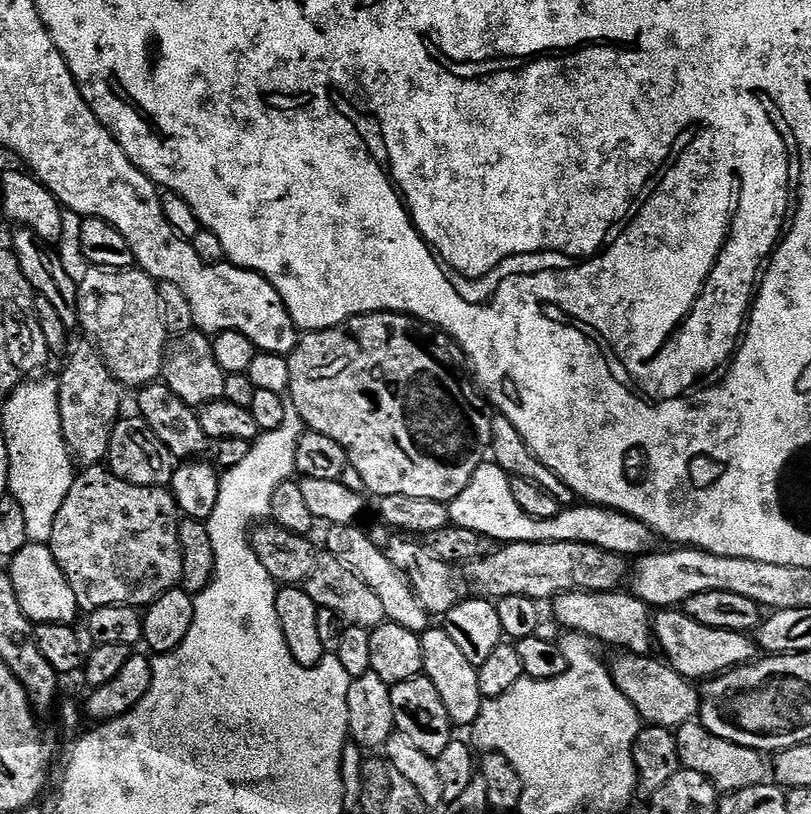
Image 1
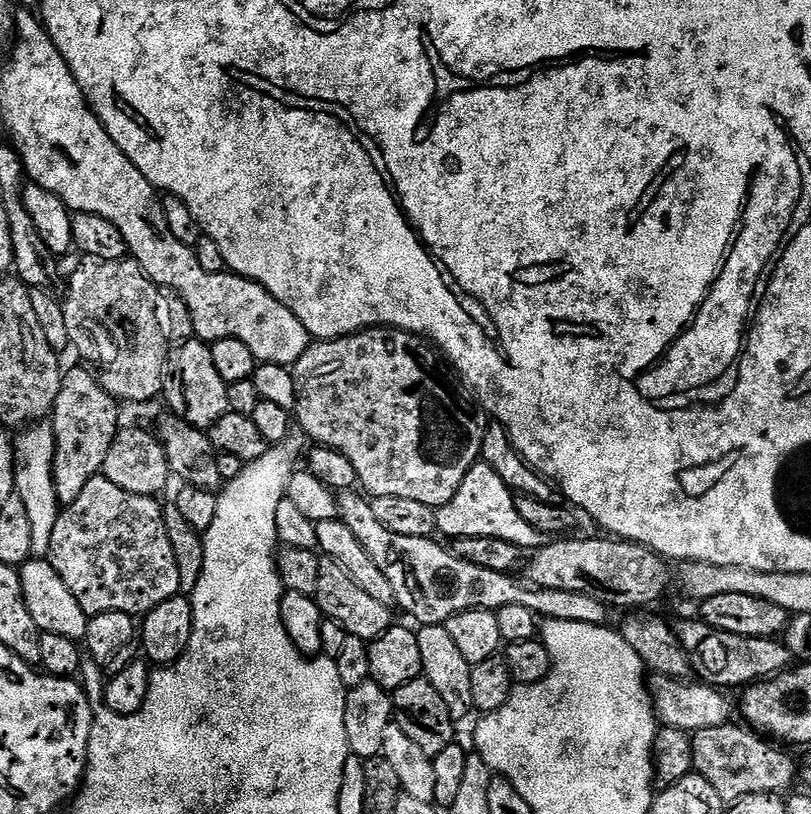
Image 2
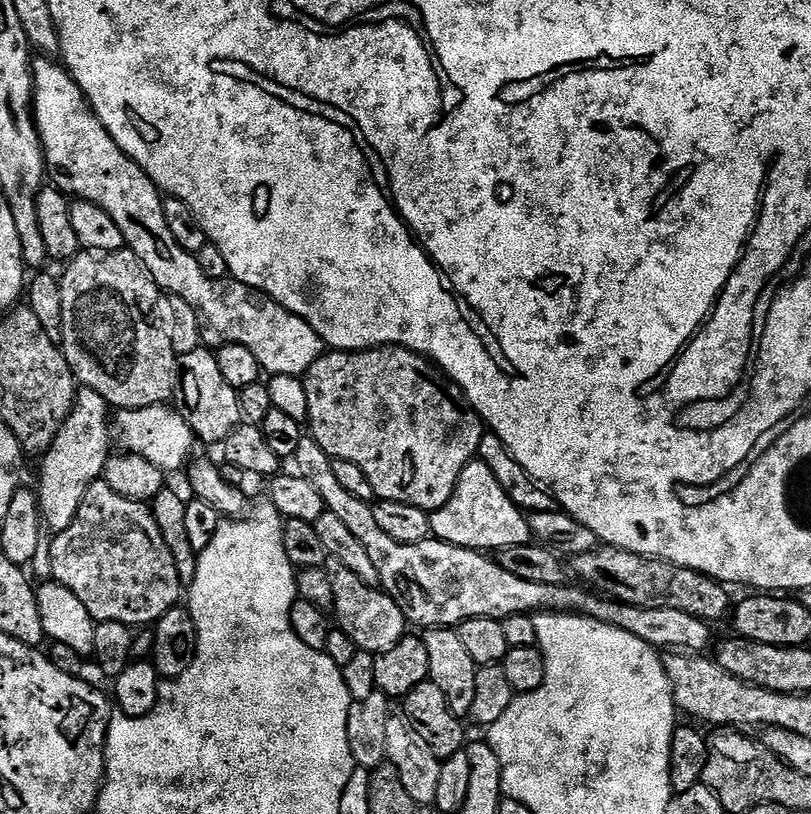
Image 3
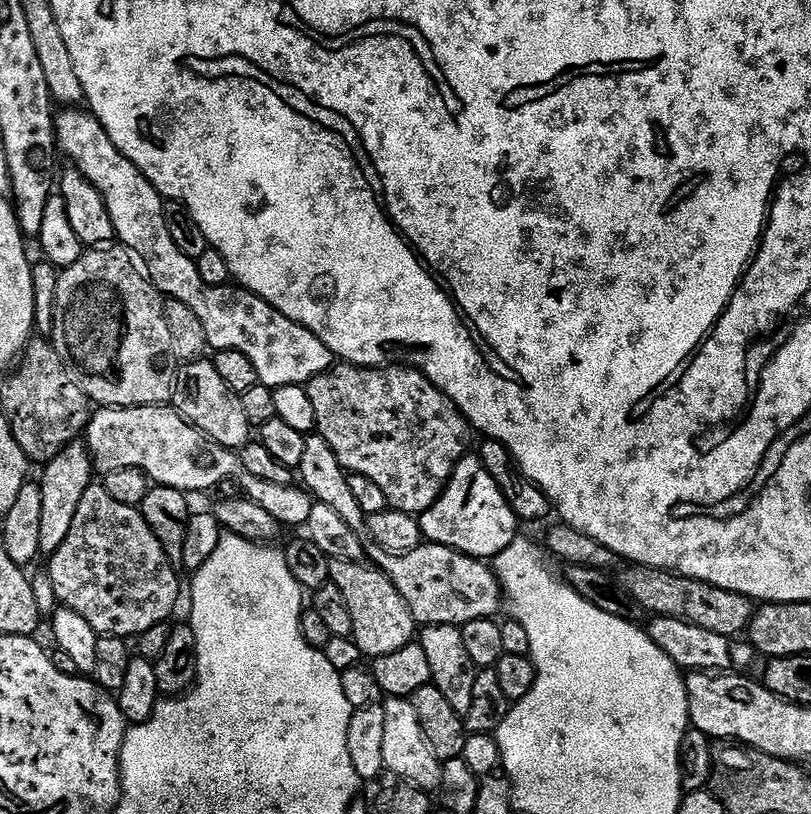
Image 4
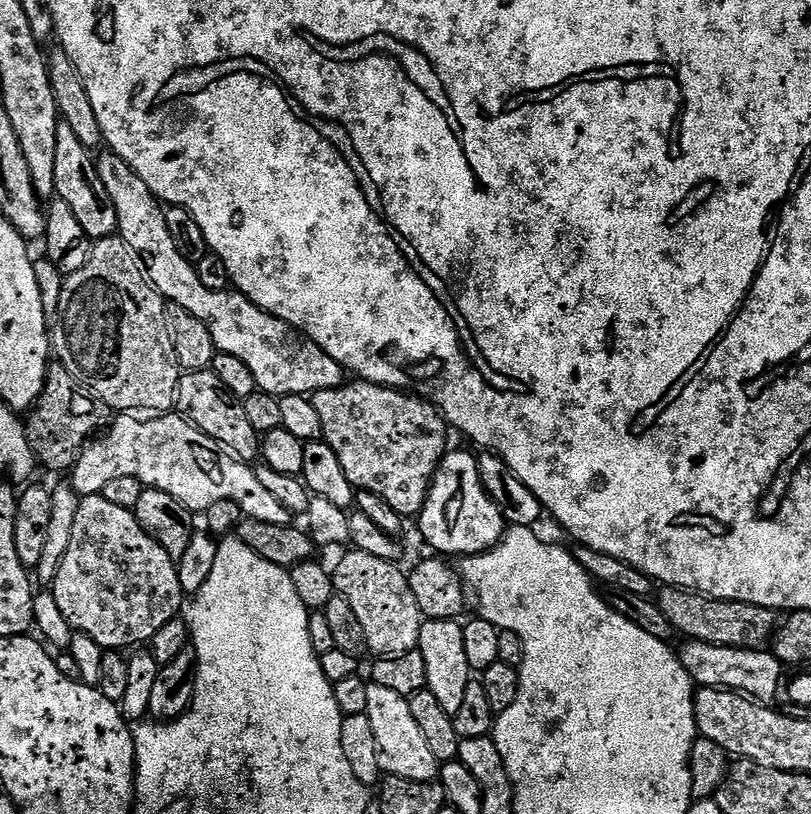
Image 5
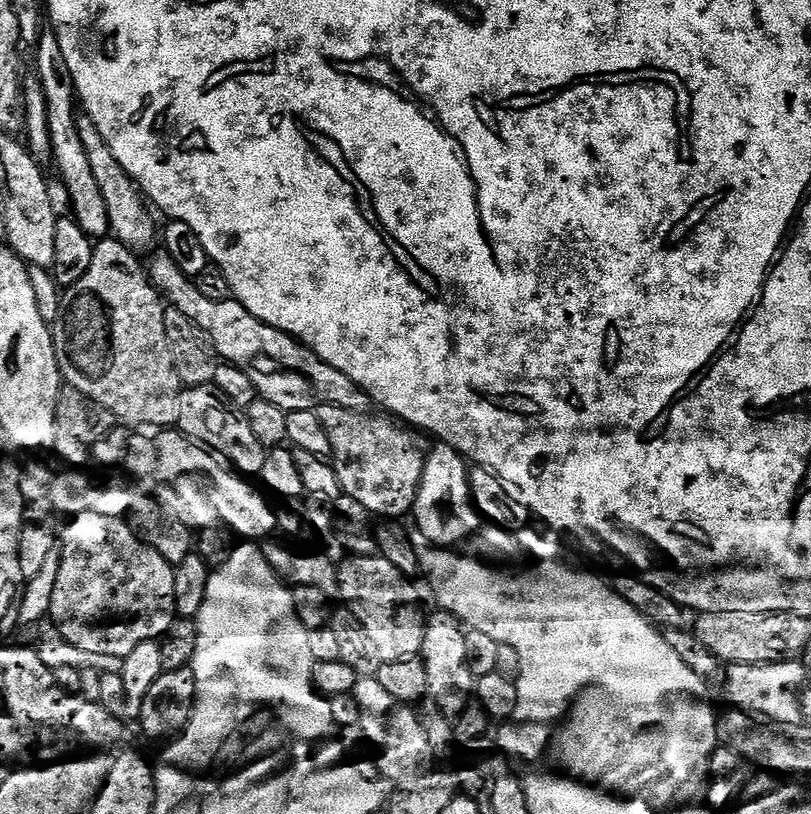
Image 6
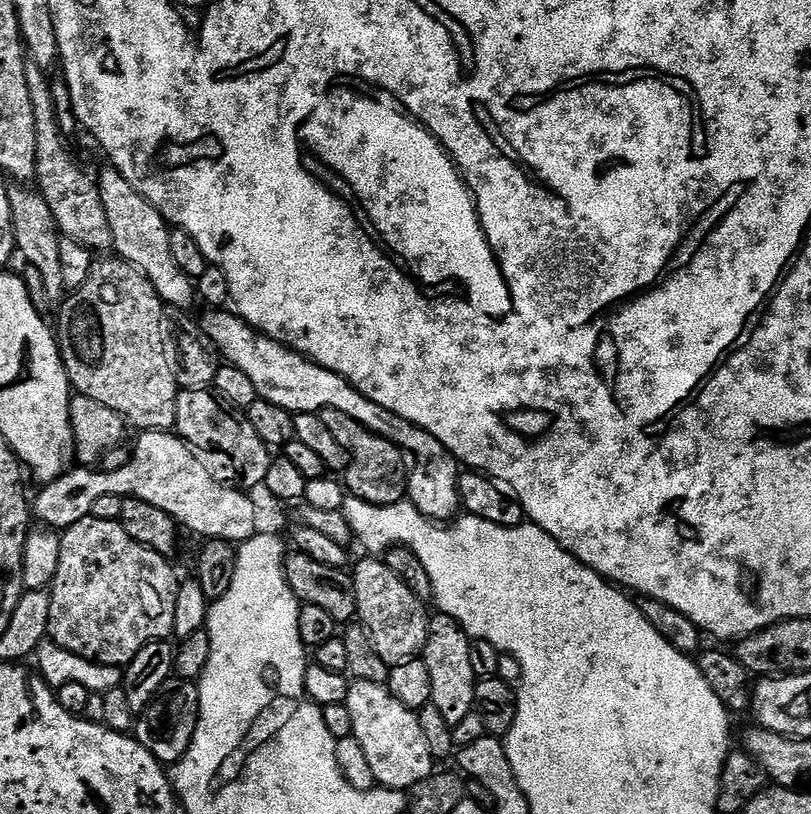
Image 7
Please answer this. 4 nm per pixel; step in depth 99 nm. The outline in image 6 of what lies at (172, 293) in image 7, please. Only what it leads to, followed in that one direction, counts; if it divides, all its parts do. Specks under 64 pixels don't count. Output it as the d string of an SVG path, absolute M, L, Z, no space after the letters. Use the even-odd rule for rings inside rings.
M80 114L76 117L78 126L78 138L82 138L82 146L86 149L86 158L90 158L90 166L94 169L94 178L98 181L98 186L102 189L102 198L106 198L106 208L110 214L110 232L115 239L123 242L126 247L133 250L141 250L148 244L148 240L157 239L158 224L152 221L152 216L148 213L149 205L142 195L136 183L122 170L122 162L114 158L114 150L106 146L106 138L98 134L98 126L94 126L92 119Z

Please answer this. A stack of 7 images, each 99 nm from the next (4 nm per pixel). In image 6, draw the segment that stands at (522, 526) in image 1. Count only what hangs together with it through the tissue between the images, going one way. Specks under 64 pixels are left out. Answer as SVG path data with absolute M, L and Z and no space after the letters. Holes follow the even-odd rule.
M443 442L427 453L420 489L416 495L415 531L425 536L432 546L456 546L476 535L482 528L482 517L472 500L468 481L469 465L455 448ZM465 464L465 465L464 465ZM460 540L460 541L459 541ZM457 543L457 544L456 544Z

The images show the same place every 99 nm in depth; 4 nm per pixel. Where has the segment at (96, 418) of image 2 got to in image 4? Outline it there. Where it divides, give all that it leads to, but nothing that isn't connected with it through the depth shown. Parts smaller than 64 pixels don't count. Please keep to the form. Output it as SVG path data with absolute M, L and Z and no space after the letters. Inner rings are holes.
M87 443L67 444L49 464L43 465L42 472L44 477L39 477L38 480L42 490L40 556L50 558L58 550L58 546L66 542L66 534L70 534L74 514L78 514L78 502L82 502L82 494L86 494L86 490L94 482L94 465Z

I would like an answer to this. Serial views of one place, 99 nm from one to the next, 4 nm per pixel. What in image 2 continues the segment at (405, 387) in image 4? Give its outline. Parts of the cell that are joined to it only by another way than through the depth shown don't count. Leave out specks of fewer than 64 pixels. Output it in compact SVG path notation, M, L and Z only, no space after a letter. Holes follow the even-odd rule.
M377 326L365 328L363 332L356 332L353 336L343 336L337 340L312 342L309 343L306 354L302 354L302 358L298 358L298 362L291 365L291 369L296 387L294 416L299 427L300 424L304 427L303 435L309 441L311 441L310 439L316 440L312 442L317 445L334 448L342 454L346 454L346 458L350 458L350 462L354 462L354 470L358 470L359 487L369 497L414 498L414 502L426 502L426 506L439 510L442 506L446 506L446 502L450 502L450 498L454 498L454 494L458 494L458 486L462 486L462 478L466 478L468 471L481 459L482 438L485 430L488 429L489 417L483 407L478 406L475 399L468 400L469 393L466 391L465 385L454 375L453 369L446 363L440 349L414 332Z

